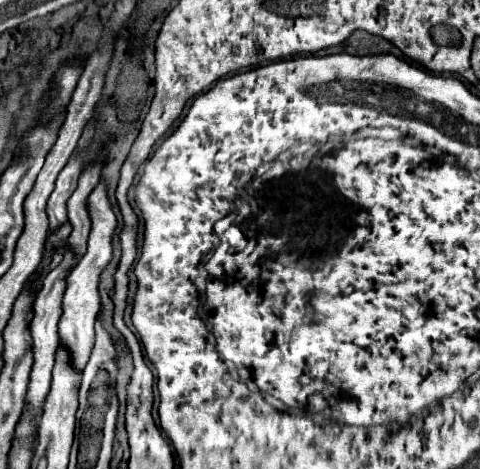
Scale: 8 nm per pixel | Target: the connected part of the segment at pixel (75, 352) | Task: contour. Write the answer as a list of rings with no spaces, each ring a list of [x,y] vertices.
[[[100,181],[98,187],[90,193],[88,197],[88,209],[92,217],[92,231],[88,237],[88,251],[80,259],[80,263],[72,269],[68,275],[68,287],[64,293],[64,303],[62,303],[62,317],[58,325],[60,341],[70,349],[72,353],[72,363],[76,369],[84,369],[90,349],[94,343],[94,315],[100,309],[100,295],[98,295],[98,285],[100,285],[100,275],[106,269],[106,265],[112,261],[112,237],[118,227],[116,213],[110,205],[108,191],[106,191],[106,181]]]

